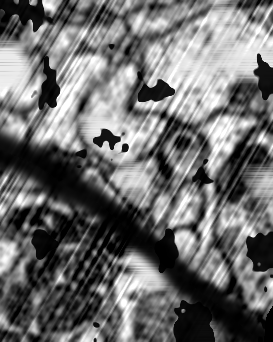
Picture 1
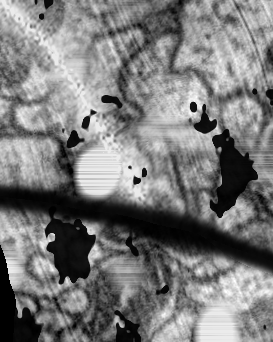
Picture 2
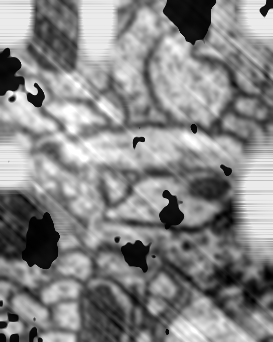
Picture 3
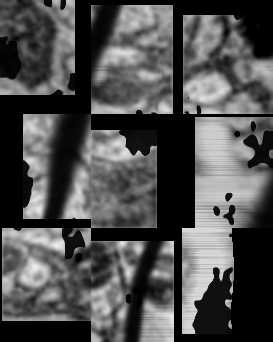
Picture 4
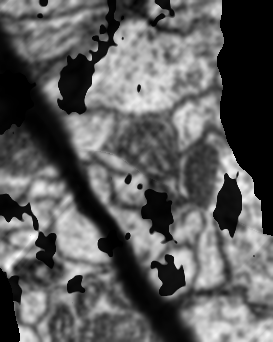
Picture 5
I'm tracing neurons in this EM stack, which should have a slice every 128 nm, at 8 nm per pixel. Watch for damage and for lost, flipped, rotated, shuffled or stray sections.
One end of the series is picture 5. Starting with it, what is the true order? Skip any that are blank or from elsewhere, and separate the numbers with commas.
5, 1, 2, 4, 3

